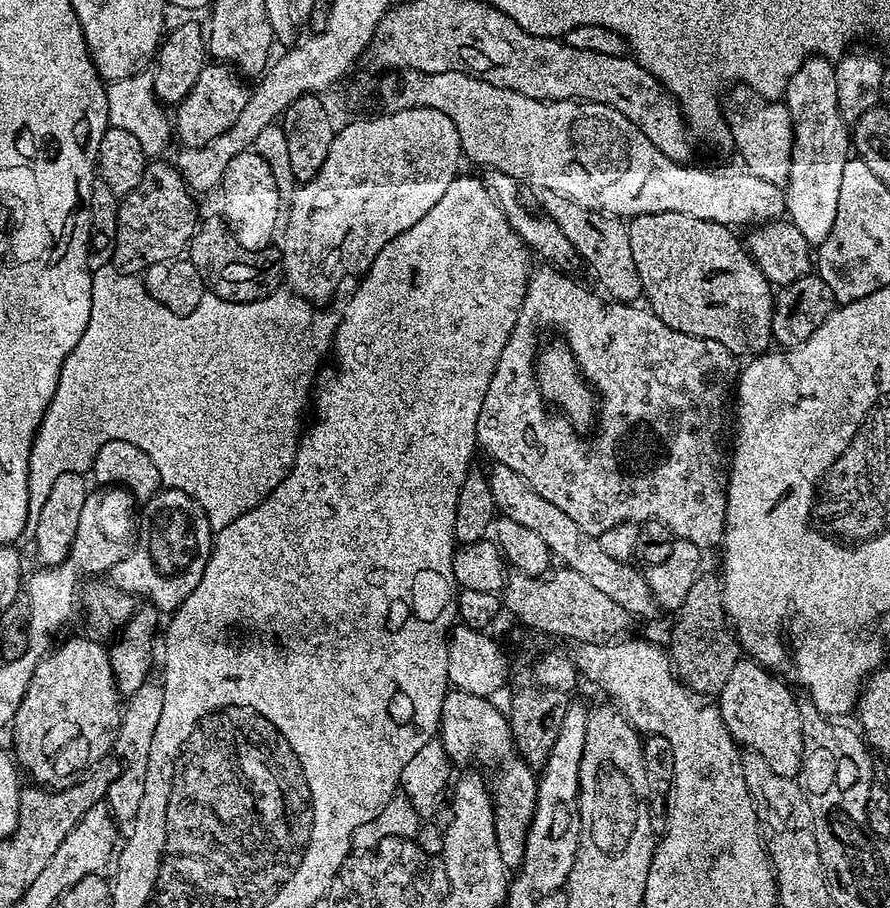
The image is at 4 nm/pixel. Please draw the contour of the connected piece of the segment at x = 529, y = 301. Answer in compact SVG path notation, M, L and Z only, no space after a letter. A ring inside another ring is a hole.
M551 266L537 267L528 279L528 289L522 310L518 314L518 322L506 342L506 350L502 350L502 358L498 358L498 366L494 370L494 378L490 378L490 386L486 390L486 398L482 402L482 410L478 414L478 426L476 427L476 443L481 449L484 448L493 457L495 463L502 466L510 466L510 470L515 470L517 474L522 474L546 498L546 502L554 502L558 510L562 510L582 530L589 532L591 536L599 537L612 526L619 524L631 524L633 522L643 522L646 520L657 520L662 522L672 532L673 537L694 542L701 550L708 550L721 543L724 538L724 519L728 509L728 469L730 467L729 457L726 455L726 440L724 444L724 423L730 420L730 405L734 400L734 389L738 379L738 360L733 356L722 342L710 342L702 338L694 338L690 334L682 334L666 322L662 322L647 307L637 306L635 303L622 304L619 302L607 302L603 304L594 293L588 288L583 288L580 284L572 281L571 275L565 274L558 268ZM543 328L553 328L556 332L564 335L563 343L572 352L576 365L580 367L580 373L584 379L592 385L597 393L604 395L604 405L598 408L598 427L595 429L596 437L592 441L584 440L581 433L573 428L568 417L557 414L550 410L543 396L540 394L538 383L538 355L536 356L536 339L540 336Z

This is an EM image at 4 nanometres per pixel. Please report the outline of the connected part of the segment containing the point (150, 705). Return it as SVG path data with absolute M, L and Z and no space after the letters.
M149 680L130 696L123 707L120 717L120 728L113 744L113 755L120 758L120 776L113 780L106 794L106 803L113 817L125 824L135 819L138 806L141 805L142 795L145 794L145 774L149 768L149 754L154 731L162 714L163 687Z

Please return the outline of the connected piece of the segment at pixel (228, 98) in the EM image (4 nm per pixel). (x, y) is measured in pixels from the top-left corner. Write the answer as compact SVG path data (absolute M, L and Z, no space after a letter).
M222 62L205 63L198 82L186 94L186 98L174 112L174 132L184 148L204 148L208 142L214 142L218 134L226 134L238 118L242 106L248 101L249 89L240 82L241 77L231 67Z

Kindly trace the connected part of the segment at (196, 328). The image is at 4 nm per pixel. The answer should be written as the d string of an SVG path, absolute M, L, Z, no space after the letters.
M107 264L102 266L102 270L92 273L92 289L90 290L90 322L86 322L86 330L82 330L82 338L78 338L78 346L74 346L74 350L70 350L70 354L66 358L66 362L60 371L58 378L58 386L54 390L54 398L50 402L50 406L44 412L44 418L40 423L40 429L36 431L36 440L32 443L32 453L28 459L28 514L29 517L35 518L40 515L40 511L46 504L49 495L54 492L56 487L56 479L59 476L64 476L67 472L85 472L87 473L92 466L92 460L96 456L96 451L102 447L106 442L111 440L121 440L122 442L130 442L134 446L138 446L138 450L146 450L146 454L150 454L150 458L154 462L154 466L158 466L158 474L160 475L160 483L164 488L173 488L174 490L182 490L186 494L190 494L190 498L194 498L194 502L198 502L198 506L202 506L202 510L206 514L206 518L210 522L213 530L219 530L230 526L230 522L234 522L238 518L242 518L242 514L246 514L250 510L254 510L254 506L260 503L274 491L278 485L283 482L288 476L288 471L292 468L292 463L296 457L296 450L300 447L300 437L302 435L302 423L300 424L300 415L304 412L304 403L309 403L310 397L314 392L314 385L316 377L321 371L324 359L329 359L332 352L332 341L336 339L336 325L338 323L335 315L331 316L330 313L324 312L328 310L316 310L320 312L312 312L313 305L309 301L304 300L301 296L297 296L291 290L275 290L269 293L268 296L262 297L260 300L250 301L243 304L238 301L223 301L211 294L205 294L198 304L198 308L193 313L186 314L185 316L175 316L165 309L159 302L155 301L144 288L143 279L139 275L130 272L120 272L114 265Z

